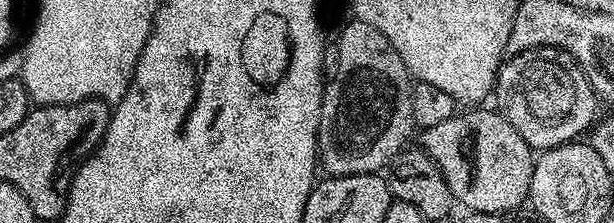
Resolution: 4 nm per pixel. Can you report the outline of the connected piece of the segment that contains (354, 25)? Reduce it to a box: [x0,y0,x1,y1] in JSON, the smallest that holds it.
[318,19,416,177]

